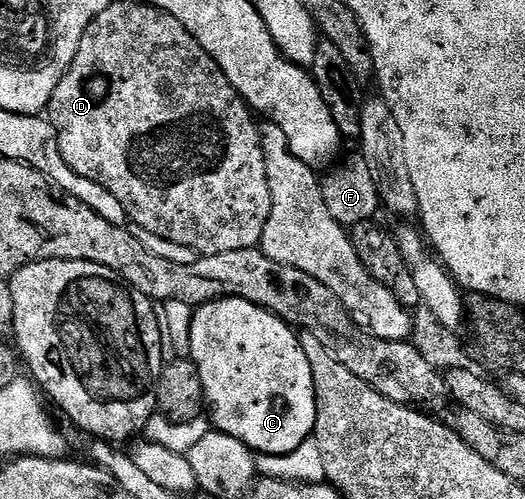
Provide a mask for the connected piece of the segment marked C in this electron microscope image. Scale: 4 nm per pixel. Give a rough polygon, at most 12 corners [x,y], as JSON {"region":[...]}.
{"region":[[254,302],[193,311],[215,431],[261,456],[315,433],[299,335]]}

